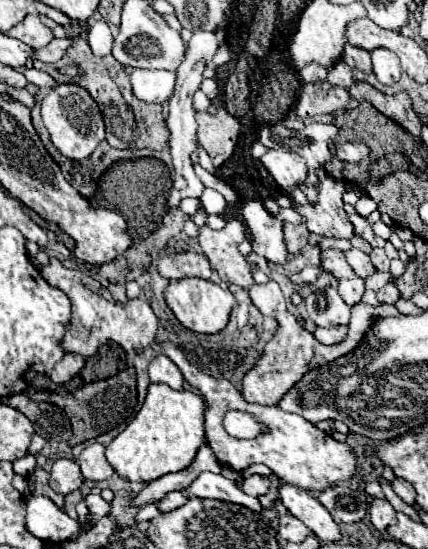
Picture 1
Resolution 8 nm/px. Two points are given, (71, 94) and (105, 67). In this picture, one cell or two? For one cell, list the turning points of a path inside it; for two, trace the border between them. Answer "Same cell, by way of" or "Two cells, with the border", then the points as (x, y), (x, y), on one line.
Two cells, with the border (71, 81), (85, 88), (97, 102), (105, 124), (105, 141)

